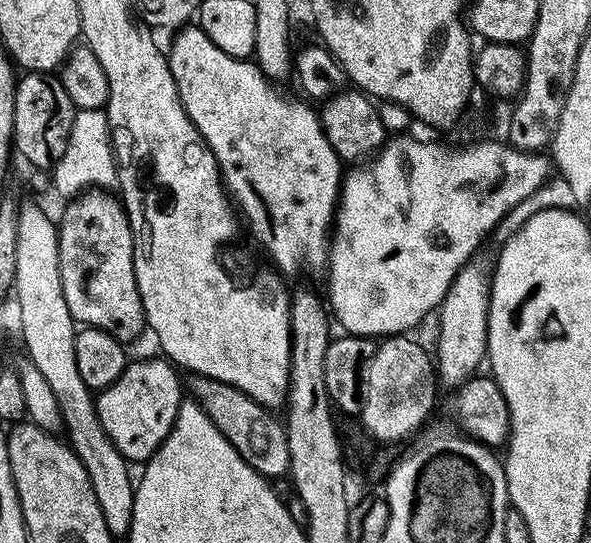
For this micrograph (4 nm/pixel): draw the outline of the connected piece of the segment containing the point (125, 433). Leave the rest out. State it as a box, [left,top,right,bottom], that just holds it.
[96,358,184,461]

